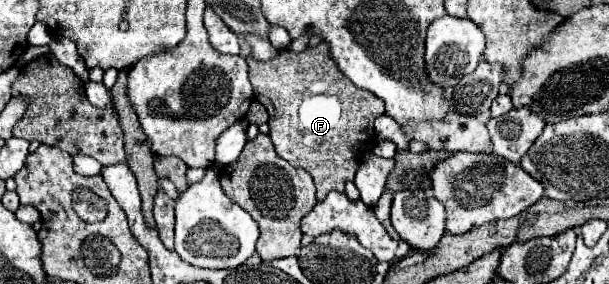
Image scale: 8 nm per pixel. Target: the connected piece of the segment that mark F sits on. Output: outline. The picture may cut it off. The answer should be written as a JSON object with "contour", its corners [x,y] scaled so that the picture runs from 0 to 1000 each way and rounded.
{"contour":[[[535,148],[519,155],[516,169],[506,162],[499,183],[479,183],[479,176],[460,176],[456,197],[424,218],[414,190],[404,204],[411,232],[411,289],[417,303],[417,345],[440,387],[443,401],[443,486],[450,500],[450,521],[456,549],[463,549],[470,570],[476,570],[483,592],[499,592],[509,606],[522,704],[529,704],[539,676],[565,676],[568,641],[581,634],[581,613],[591,585],[591,535],[588,521],[598,500],[614,500],[614,423],[631,401],[631,359],[614,338],[611,324],[601,324],[588,303],[581,303],[558,246],[548,204],[542,204],[542,176]]]}

